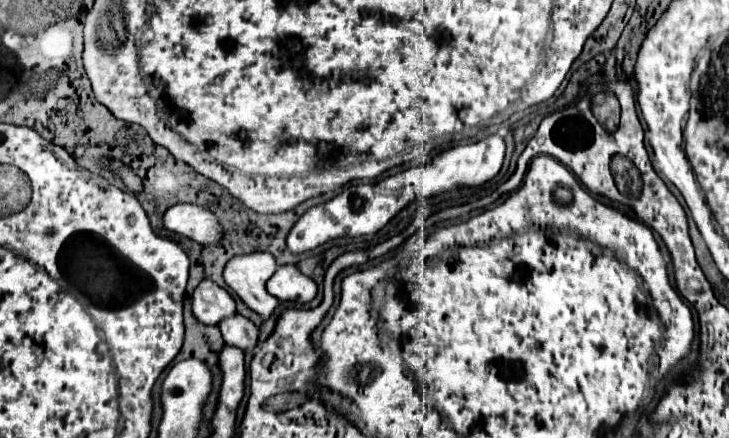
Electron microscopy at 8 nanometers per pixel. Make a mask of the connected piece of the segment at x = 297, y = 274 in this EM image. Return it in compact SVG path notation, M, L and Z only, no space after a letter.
M285 265L275 271L267 281L267 291L285 303L311 303L317 295L317 285L311 277L303 275L295 265Z

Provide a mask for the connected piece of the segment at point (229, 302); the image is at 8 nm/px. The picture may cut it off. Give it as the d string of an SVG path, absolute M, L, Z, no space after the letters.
M209 279L201 281L201 285L195 289L191 297L191 309L195 319L207 327L219 325L223 319L237 315L233 297Z

